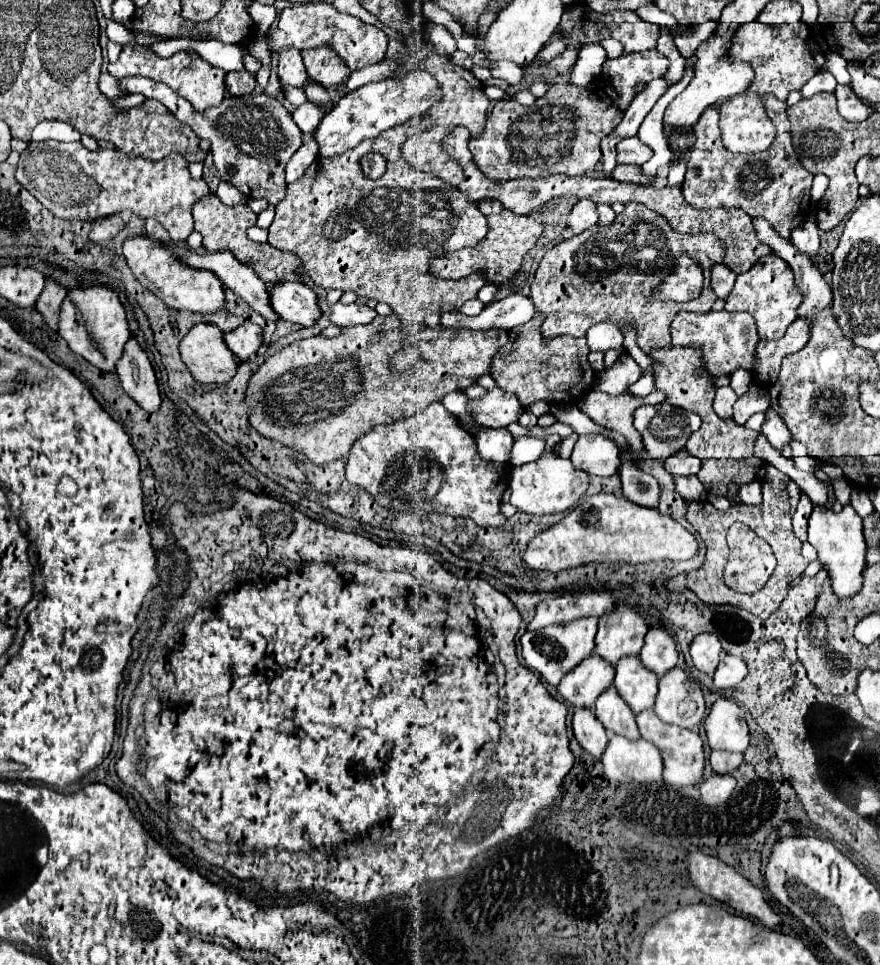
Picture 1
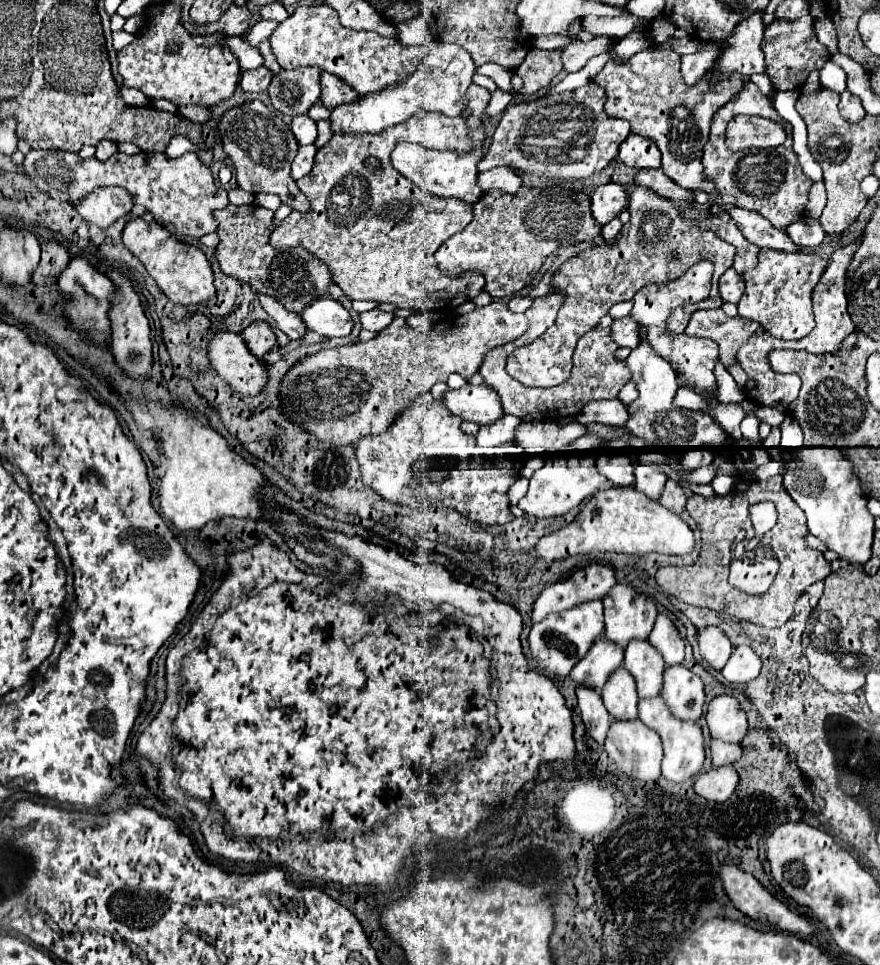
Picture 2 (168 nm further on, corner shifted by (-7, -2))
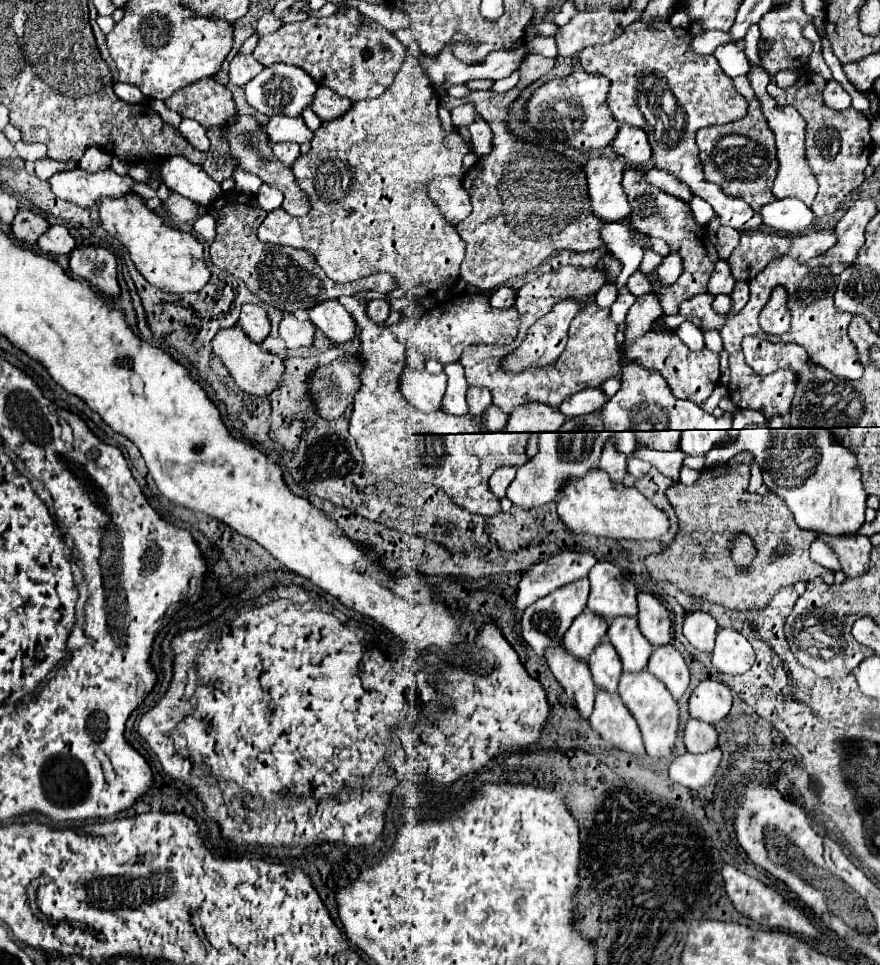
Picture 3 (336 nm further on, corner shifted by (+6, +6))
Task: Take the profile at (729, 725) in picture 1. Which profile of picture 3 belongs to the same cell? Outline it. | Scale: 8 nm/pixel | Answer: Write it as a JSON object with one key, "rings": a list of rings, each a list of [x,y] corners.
{"rings":[[[703,680],[689,698],[689,714],[707,724],[721,722],[731,710],[731,690],[715,680]]]}

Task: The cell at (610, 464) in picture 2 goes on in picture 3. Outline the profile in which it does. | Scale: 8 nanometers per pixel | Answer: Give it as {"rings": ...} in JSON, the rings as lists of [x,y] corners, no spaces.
{"rings":[[[605,450],[601,456],[601,462],[599,462],[599,468],[605,470],[613,482],[623,482],[625,474],[627,474],[625,458],[627,456],[617,450]]]}

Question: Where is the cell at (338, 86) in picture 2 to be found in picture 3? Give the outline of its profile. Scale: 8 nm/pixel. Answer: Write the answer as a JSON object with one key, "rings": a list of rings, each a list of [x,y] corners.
{"rings":[[[319,84],[317,92],[315,92],[315,98],[313,98],[313,106],[311,110],[323,120],[323,122],[329,122],[333,118],[339,118],[345,110],[351,108],[351,100],[349,98],[343,98],[339,94],[335,94],[331,88]]]}

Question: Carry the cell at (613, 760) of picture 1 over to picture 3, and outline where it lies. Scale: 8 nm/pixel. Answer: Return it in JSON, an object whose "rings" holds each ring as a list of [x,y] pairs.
{"rings":[[[599,690],[595,698],[595,710],[589,720],[593,730],[613,748],[633,756],[645,754],[639,726],[617,694],[605,694]]]}

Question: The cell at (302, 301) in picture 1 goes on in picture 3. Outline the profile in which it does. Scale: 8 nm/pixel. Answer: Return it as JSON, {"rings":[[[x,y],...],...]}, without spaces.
{"rings":[[[325,300],[309,308],[307,314],[313,326],[319,328],[333,342],[347,342],[357,334],[357,324],[337,300]]]}

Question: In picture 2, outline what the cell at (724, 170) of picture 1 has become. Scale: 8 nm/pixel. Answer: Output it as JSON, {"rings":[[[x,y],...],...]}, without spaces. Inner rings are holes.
{"rings":[[[746,82],[742,94],[738,94],[720,112],[716,112],[710,138],[704,146],[702,164],[706,176],[716,184],[716,190],[720,192],[724,202],[732,202],[740,208],[762,214],[772,222],[774,228],[784,230],[790,222],[804,216],[806,196],[808,196],[808,188],[812,186],[812,180],[802,172],[798,156],[792,148],[792,126],[778,116],[778,112],[770,106],[770,100],[758,90],[756,84]],[[738,114],[762,114],[764,118],[772,118],[774,122],[780,122],[788,134],[784,146],[770,148],[770,150],[742,150],[742,152],[730,150],[726,146],[726,129],[728,123]]]}

